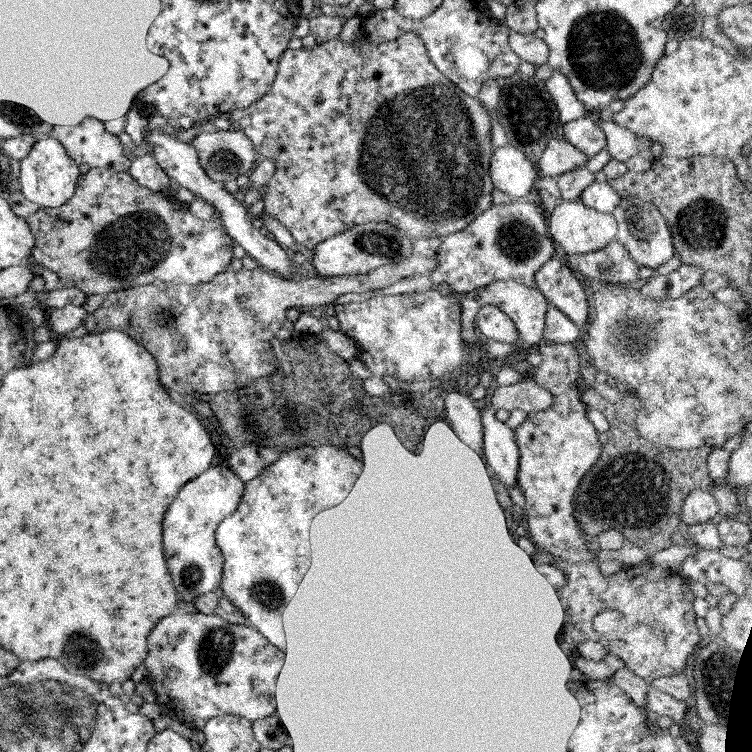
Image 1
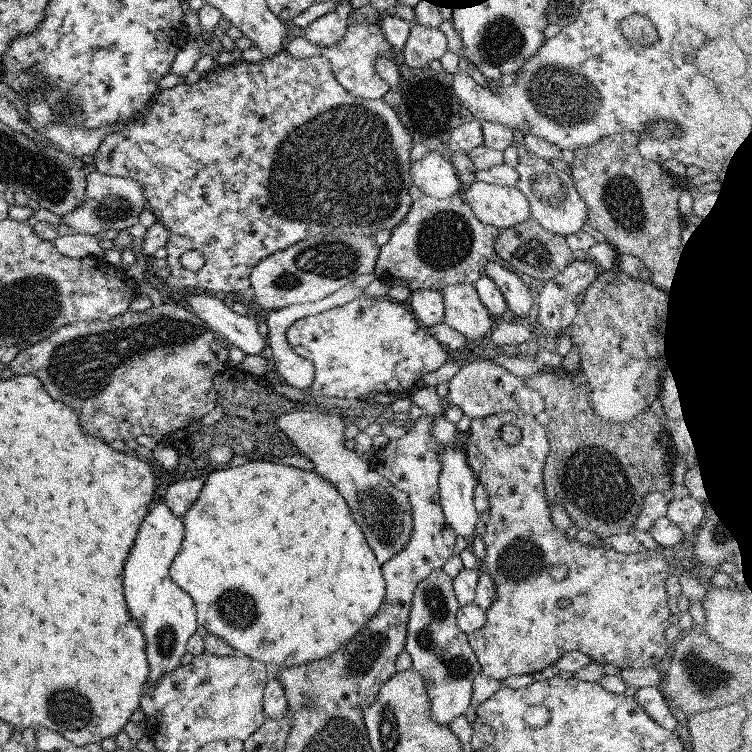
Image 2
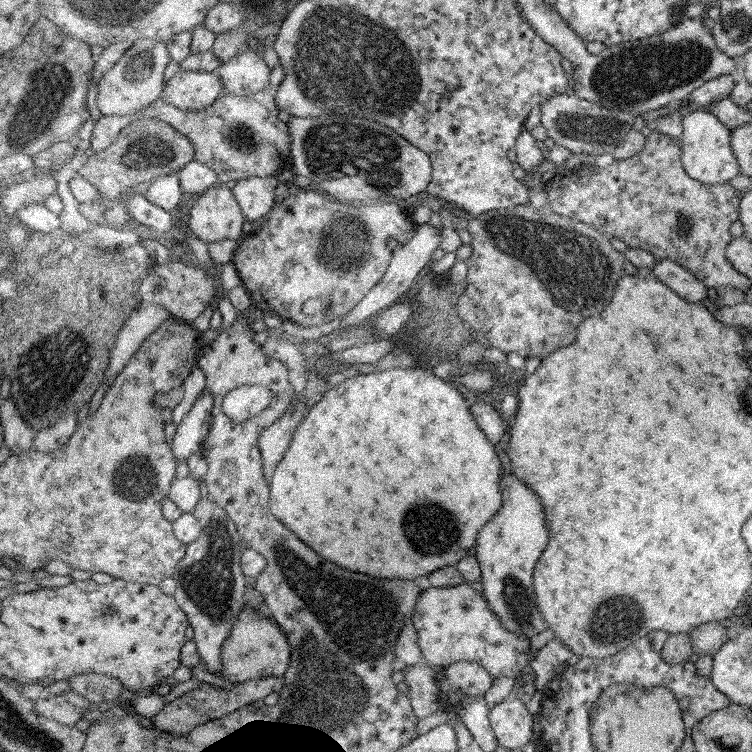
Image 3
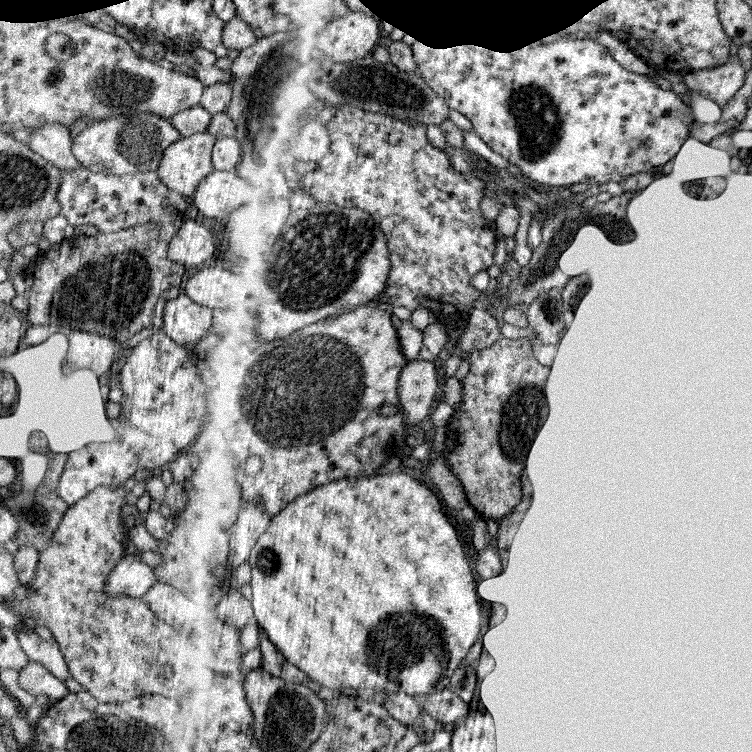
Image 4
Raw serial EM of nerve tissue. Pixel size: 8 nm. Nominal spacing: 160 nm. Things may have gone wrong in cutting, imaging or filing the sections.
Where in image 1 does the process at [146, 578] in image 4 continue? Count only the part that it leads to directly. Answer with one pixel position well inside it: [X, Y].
[500, 449]

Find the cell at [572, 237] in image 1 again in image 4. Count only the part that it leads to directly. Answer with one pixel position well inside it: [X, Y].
[187, 163]

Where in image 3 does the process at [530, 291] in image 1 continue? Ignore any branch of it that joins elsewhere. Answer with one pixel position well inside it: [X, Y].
[218, 215]

